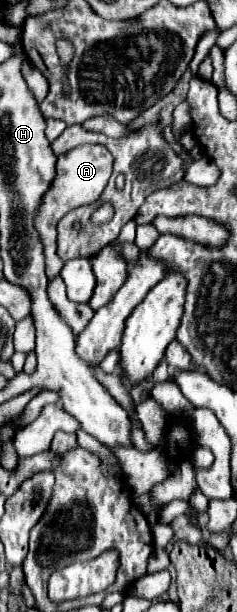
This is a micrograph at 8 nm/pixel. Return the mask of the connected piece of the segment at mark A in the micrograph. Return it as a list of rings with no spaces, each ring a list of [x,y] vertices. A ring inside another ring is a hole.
[[[80,145],[64,155],[58,157],[56,161],[56,177],[50,183],[48,191],[42,195],[38,213],[34,215],[34,229],[40,235],[40,243],[44,245],[44,257],[46,257],[46,277],[52,281],[58,277],[62,269],[62,261],[56,255],[56,225],[58,221],[72,209],[82,207],[82,205],[92,205],[100,199],[110,175],[112,175],[112,157],[104,145]]]

